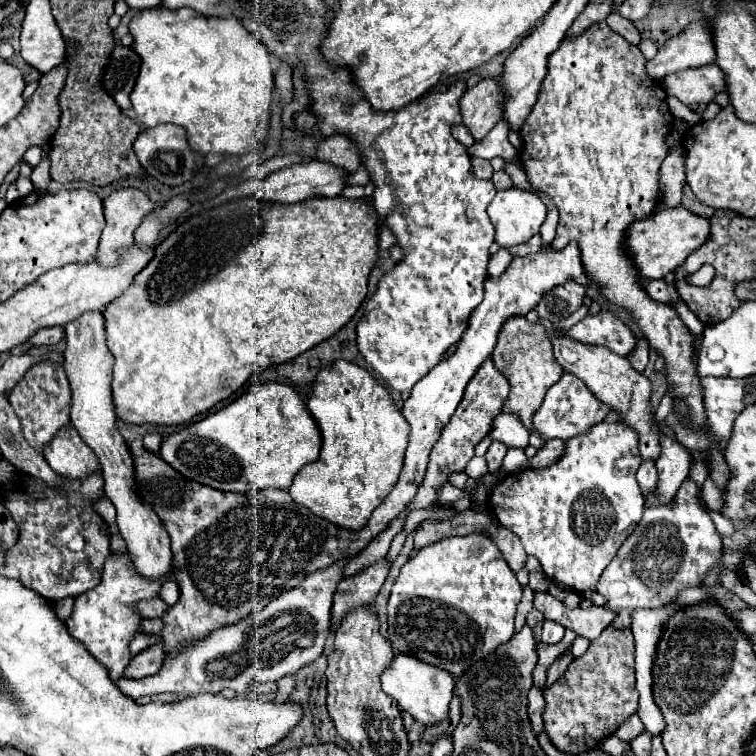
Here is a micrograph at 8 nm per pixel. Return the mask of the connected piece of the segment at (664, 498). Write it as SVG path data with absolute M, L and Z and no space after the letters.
M661 434L661 454L657 458L657 470L659 470L659 486L653 496L649 496L645 506L661 506L667 504L679 490L679 486L685 482L689 476L693 456L691 452L673 440L667 434Z

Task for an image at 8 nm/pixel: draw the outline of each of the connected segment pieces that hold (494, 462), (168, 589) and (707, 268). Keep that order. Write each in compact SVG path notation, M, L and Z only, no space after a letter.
M495 440L495 442L491 444L491 448L489 448L487 454L485 454L489 472L497 472L497 470L499 470L499 466L501 466L501 462L503 462L507 450L509 450L509 448L507 448L503 442L499 442L499 440Z
M169 580L161 586L161 594L159 598L167 604L167 606L173 606L173 602L179 598L179 588L177 588L177 582L175 580Z
M709 264L703 265L695 274L687 276L687 282L691 282L693 286L705 287L710 284L715 276L715 268Z

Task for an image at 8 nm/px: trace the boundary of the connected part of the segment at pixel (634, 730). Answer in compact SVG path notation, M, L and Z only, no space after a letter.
M635 712L635 714L631 714L627 720L625 720L625 724L615 732L615 736L617 738L621 738L621 740L625 740L625 742L631 742L637 734L641 734L643 732L643 724L641 724L641 720L639 720L639 714Z

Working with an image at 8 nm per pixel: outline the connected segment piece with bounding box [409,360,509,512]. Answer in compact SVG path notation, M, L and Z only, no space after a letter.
M487 360L477 370L477 374L471 378L461 404L457 406L451 422L445 426L441 440L431 450L425 480L421 484L413 504L409 506L409 512L417 510L417 508L429 508L437 498L439 486L449 478L449 474L465 470L465 464L475 456L475 446L491 432L491 422L503 410L507 394L509 394L509 382L505 380L505 376L501 376L501 372L497 372L497 368L493 366L493 360Z

